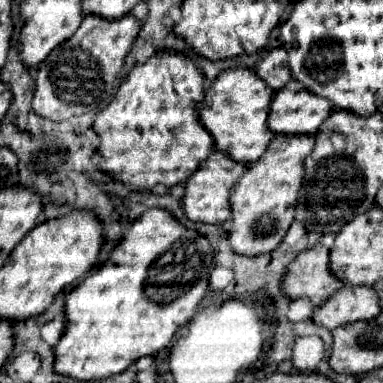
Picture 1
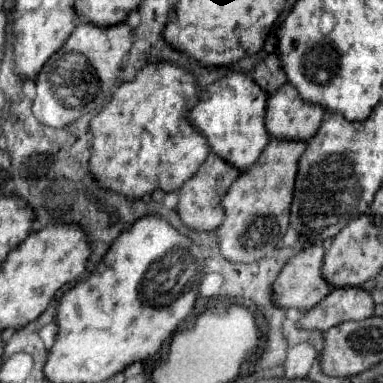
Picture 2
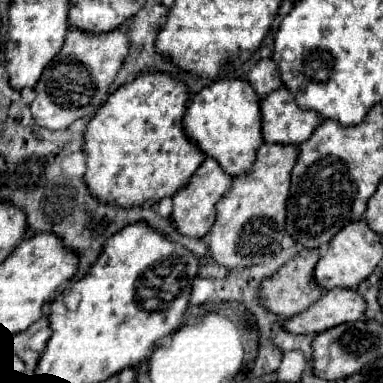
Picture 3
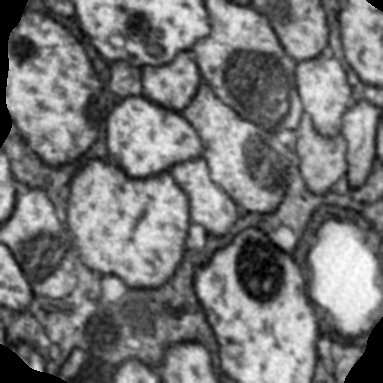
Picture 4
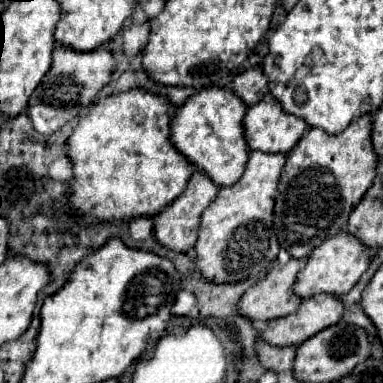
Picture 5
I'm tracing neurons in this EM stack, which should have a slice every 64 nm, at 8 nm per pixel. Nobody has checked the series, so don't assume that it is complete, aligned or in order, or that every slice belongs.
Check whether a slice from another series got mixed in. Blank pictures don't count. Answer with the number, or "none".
none

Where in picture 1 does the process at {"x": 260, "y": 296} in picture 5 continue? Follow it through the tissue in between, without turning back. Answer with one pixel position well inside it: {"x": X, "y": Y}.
{"x": 311, "y": 277}

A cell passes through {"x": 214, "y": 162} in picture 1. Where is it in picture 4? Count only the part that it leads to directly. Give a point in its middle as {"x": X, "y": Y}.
{"x": 211, "y": 206}

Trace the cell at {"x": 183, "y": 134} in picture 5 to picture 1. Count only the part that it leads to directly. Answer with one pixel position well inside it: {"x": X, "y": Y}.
{"x": 236, "y": 109}

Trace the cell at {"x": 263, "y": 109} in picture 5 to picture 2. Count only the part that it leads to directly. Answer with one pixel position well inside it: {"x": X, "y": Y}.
{"x": 289, "y": 117}

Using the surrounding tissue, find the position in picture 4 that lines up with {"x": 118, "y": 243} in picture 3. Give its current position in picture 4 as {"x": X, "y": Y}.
{"x": 202, "y": 281}

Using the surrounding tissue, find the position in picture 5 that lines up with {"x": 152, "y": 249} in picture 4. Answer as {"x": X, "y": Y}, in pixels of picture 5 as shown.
{"x": 122, "y": 184}

